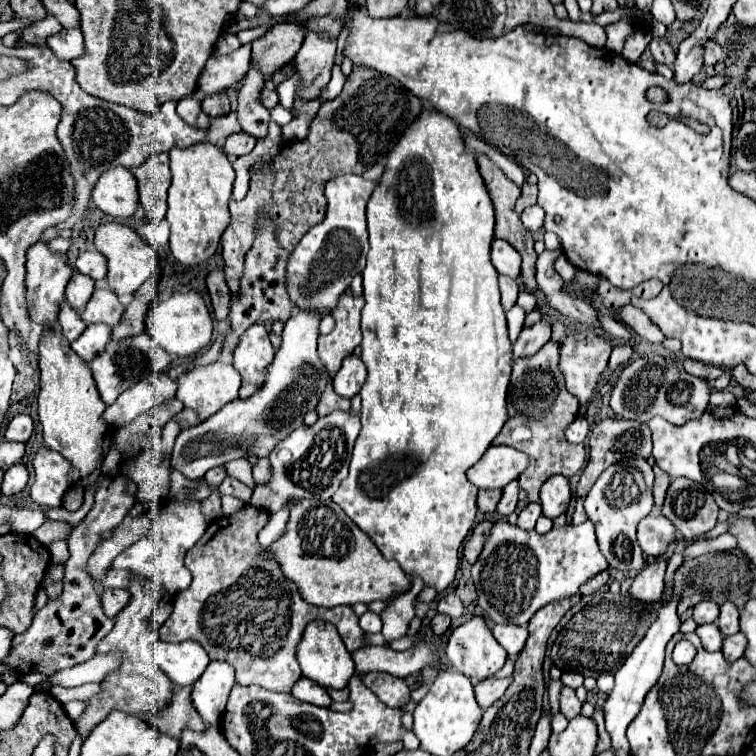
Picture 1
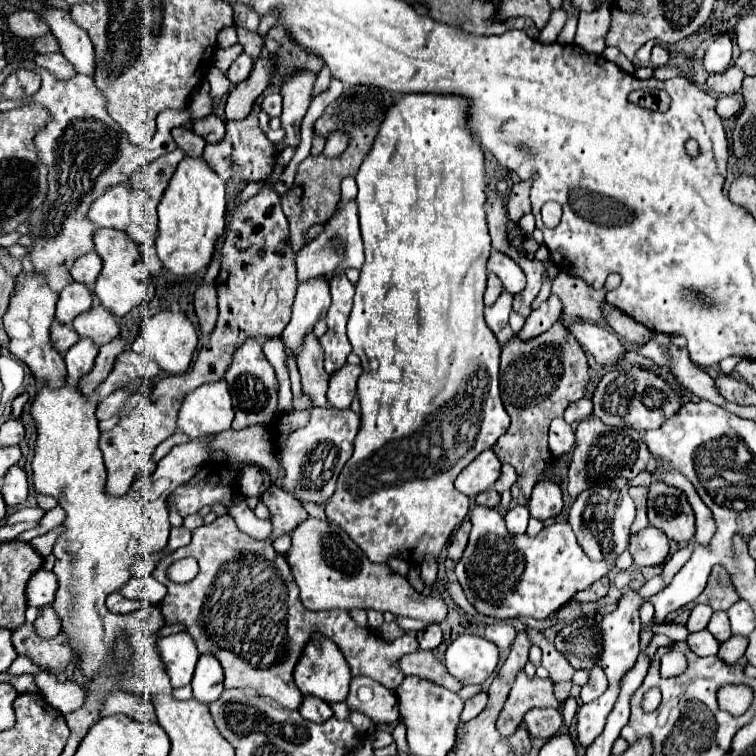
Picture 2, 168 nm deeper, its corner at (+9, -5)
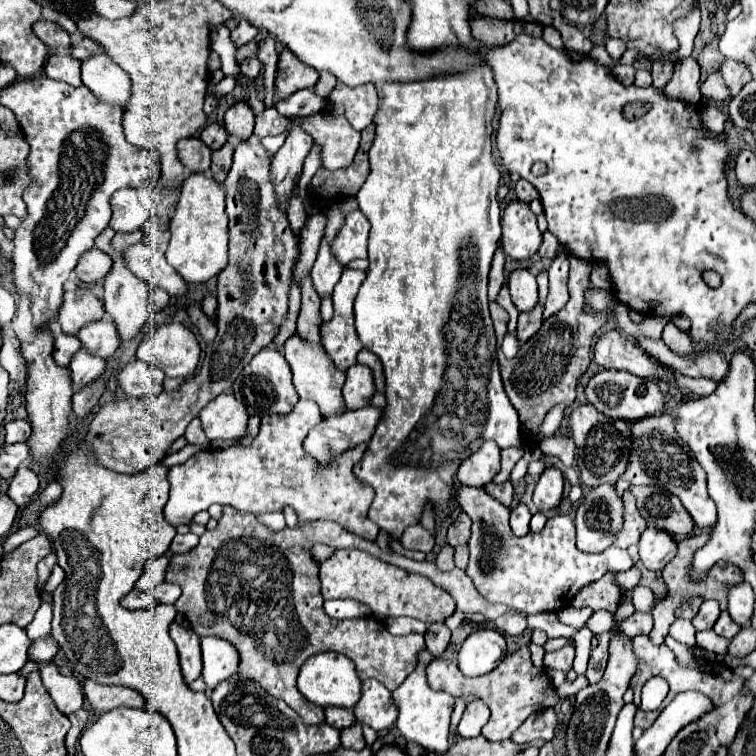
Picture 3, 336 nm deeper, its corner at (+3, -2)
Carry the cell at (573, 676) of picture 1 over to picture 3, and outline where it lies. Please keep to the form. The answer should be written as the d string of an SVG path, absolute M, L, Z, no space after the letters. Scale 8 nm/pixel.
M567 644L561 650L545 654L545 668L557 668L557 670L567 672L567 670L571 670L573 658L575 658L575 646Z

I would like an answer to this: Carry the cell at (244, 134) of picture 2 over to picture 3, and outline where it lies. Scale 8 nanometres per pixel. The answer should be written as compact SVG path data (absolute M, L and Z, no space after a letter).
M257 136L245 140L245 144L237 144L233 166L225 180L227 192L227 216L229 216L229 264L219 274L217 284L217 328L219 334L211 348L207 348L201 372L187 378L185 384L177 392L163 392L159 396L149 398L125 398L105 404L97 416L89 424L89 432L85 434L83 442L91 448L93 458L115 472L121 474L137 474L145 468L157 464L163 456L167 456L171 444L183 436L187 424L221 392L227 392L235 378L243 372L243 368L251 362L251 358L261 352L277 334L285 314L287 314L287 292L289 292L289 278L291 266L297 256L295 236L289 228L287 216L277 212L277 198L273 196L273 184L269 184L269 152L261 146Z

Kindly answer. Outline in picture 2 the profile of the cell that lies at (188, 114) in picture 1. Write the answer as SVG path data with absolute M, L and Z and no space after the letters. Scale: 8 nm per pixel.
M175 127L171 131L175 143L179 149L183 149L189 157L201 157L203 153L203 147L205 147L205 139L195 135L191 129L185 129L185 127Z

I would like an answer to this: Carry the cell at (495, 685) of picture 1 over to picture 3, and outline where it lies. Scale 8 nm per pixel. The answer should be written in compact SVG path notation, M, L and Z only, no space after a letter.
M471 700L461 716L459 722L459 734L463 738L473 738L481 734L481 728L485 726L485 722L489 720L489 708L485 708L485 704L481 704L481 700Z

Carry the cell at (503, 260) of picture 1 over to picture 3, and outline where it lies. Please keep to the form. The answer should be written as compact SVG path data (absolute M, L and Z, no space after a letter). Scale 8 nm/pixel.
M515 270L509 278L509 290L511 290L511 298L513 304L519 312L531 312L537 302L537 280L529 270Z

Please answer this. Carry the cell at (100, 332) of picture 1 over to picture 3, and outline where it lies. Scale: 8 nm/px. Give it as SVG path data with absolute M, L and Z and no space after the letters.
M81 348L73 356L73 360L69 364L69 370L71 370L71 380L73 380L73 390L77 392L83 386L101 378L101 374L105 372L105 360L89 356L89 352L85 352L85 348Z

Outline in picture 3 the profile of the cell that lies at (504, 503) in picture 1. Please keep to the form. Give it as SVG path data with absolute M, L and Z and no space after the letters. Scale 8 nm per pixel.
M505 448L505 450L501 450L501 470L499 470L499 474L493 478L493 482L495 482L495 484L507 482L513 466L521 460L521 456L523 456L523 450L521 450L521 448Z

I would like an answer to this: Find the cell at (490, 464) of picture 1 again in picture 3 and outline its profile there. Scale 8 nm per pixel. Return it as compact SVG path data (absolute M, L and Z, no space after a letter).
M485 442L477 452L473 452L467 460L461 462L457 470L457 480L463 486L483 488L493 480L499 472L499 446L493 442Z

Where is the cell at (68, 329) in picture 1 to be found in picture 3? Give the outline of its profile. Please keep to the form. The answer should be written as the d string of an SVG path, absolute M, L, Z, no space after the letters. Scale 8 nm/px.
M59 334L55 338L55 344L53 344L53 360L61 366L61 368L67 368L73 354L81 350L81 342L77 336L67 336L67 334Z

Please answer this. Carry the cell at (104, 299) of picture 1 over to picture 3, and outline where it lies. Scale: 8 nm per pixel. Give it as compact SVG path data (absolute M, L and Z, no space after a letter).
M105 314L97 324L91 326L87 324L85 328L81 328L79 340L87 352L103 360L111 358L121 344L117 336L117 328L113 328L113 320L109 320L109 314Z

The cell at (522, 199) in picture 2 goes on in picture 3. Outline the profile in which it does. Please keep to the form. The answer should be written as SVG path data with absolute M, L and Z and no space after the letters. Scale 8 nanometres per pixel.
M519 180L517 186L515 186L515 192L517 192L517 198L519 198L519 200L525 200L525 202L531 202L531 200L539 198L535 186L529 184L527 180Z

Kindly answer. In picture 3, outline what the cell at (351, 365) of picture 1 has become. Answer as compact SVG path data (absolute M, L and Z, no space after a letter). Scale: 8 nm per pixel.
M355 364L353 368L349 368L343 386L343 398L347 410L359 410L363 406L369 406L373 394L375 394L375 384L369 366Z

